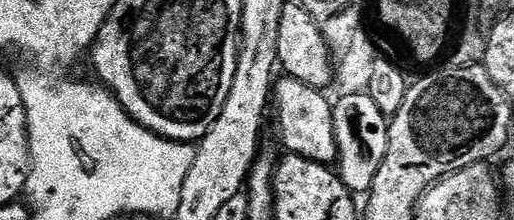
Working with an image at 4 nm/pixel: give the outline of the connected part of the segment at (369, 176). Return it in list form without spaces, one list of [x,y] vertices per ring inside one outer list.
[[[367,92],[340,98],[338,105],[332,107],[332,114],[334,115],[334,135],[340,148],[338,158],[340,178],[343,179],[344,186],[352,190],[353,194],[367,194],[386,159],[389,114],[380,111]]]

